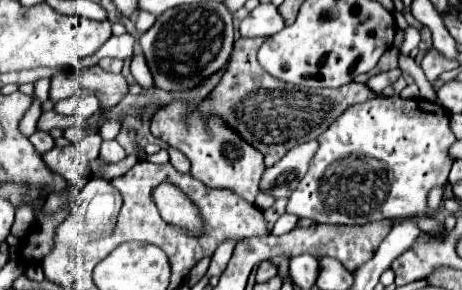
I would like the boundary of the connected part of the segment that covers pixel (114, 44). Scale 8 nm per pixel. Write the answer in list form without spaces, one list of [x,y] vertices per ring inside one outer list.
[[[123,33],[119,37],[109,37],[101,49],[91,55],[89,59],[83,59],[79,63],[79,67],[91,67],[91,65],[97,65],[103,57],[117,57],[117,59],[125,59],[125,57],[131,57],[133,55],[133,45],[135,45],[135,39],[129,35],[129,33]]]

